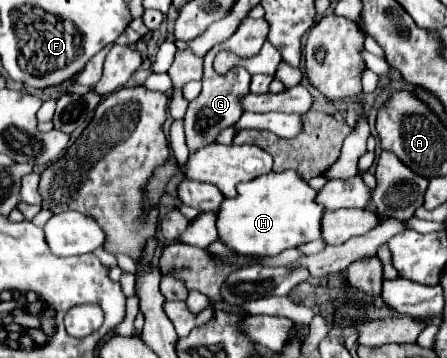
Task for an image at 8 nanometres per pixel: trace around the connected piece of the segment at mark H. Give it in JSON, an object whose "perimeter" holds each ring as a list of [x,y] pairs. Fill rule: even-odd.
{"perimeter":[[[293,170],[269,172],[237,186],[235,198],[225,198],[217,212],[219,240],[227,248],[245,256],[277,256],[287,248],[321,238],[323,206],[315,204],[315,194]]]}

